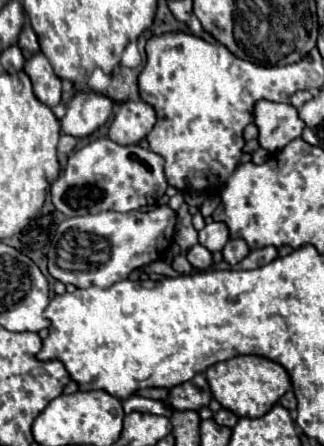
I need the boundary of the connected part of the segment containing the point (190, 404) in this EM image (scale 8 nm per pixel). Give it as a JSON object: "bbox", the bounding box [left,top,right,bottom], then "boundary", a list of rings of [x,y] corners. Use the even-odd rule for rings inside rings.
{"bbox":[167,374,211,410],"boundary":[[[197,374],[193,380],[183,382],[169,390],[167,404],[175,410],[199,410],[211,400],[211,390],[203,374]]]}

